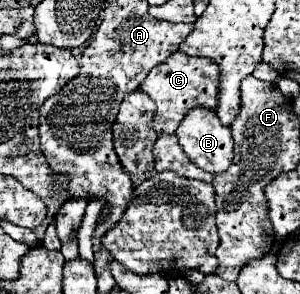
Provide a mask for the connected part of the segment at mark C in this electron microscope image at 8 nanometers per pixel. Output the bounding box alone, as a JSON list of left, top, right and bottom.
[140,51,220,135]

